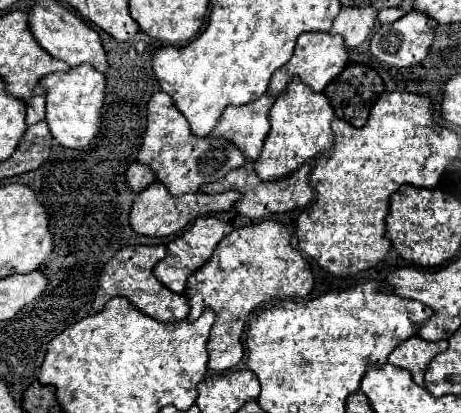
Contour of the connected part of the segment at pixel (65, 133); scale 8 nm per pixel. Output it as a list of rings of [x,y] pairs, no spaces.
[[[81,64],[69,72],[47,74],[41,82],[47,90],[47,124],[55,142],[65,148],[87,148],[101,128],[101,108],[105,102],[105,76],[97,72],[91,64]]]

